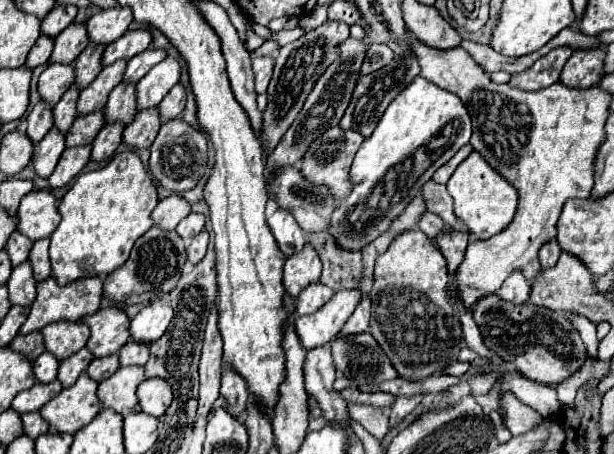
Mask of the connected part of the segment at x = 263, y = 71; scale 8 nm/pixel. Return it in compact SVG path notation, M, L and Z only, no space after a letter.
M255 57L253 59L253 73L255 73L255 91L265 93L271 73L273 73L273 59L271 57Z

